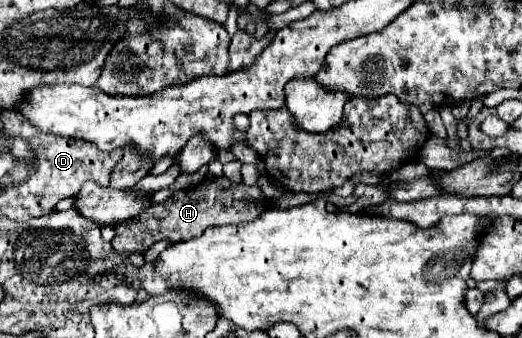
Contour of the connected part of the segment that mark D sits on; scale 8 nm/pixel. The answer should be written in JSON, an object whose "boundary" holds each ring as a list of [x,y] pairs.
{"boundary":[[[31,131],[31,133],[35,133],[31,135],[33,137],[31,143],[33,143],[39,165],[27,179],[27,217],[51,213],[61,199],[73,197],[75,191],[79,191],[79,187],[83,187],[83,183],[87,181],[109,185],[111,173],[123,157],[123,151],[99,151],[95,143],[87,143],[81,139],[39,135],[37,131]]]}

